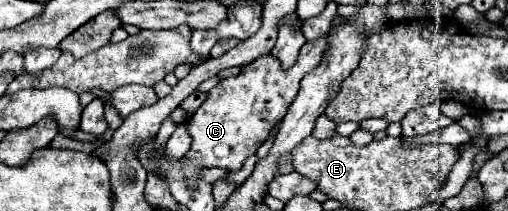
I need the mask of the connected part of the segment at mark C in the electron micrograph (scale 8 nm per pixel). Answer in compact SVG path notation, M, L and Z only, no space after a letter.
M328 36L306 42L290 72L284 72L274 56L262 56L260 60L246 64L236 76L220 80L186 122L188 134L192 136L186 158L196 160L202 168L222 168L226 172L240 170L244 160L268 140L274 126L286 116L288 106L300 90L300 80L320 64L326 44Z

